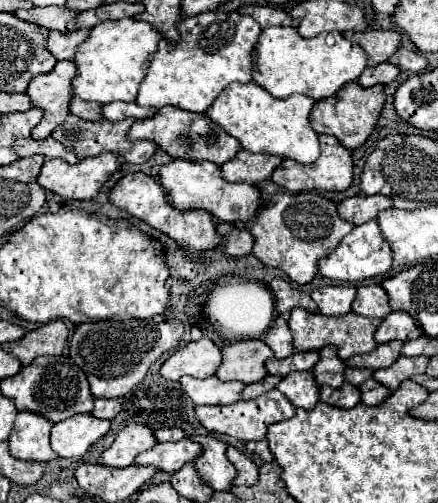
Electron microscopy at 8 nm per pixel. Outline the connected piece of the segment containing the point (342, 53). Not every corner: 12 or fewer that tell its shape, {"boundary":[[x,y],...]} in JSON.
{"boundary":[[268,27],[254,81],[320,101],[358,81],[366,51],[338,31]]}

